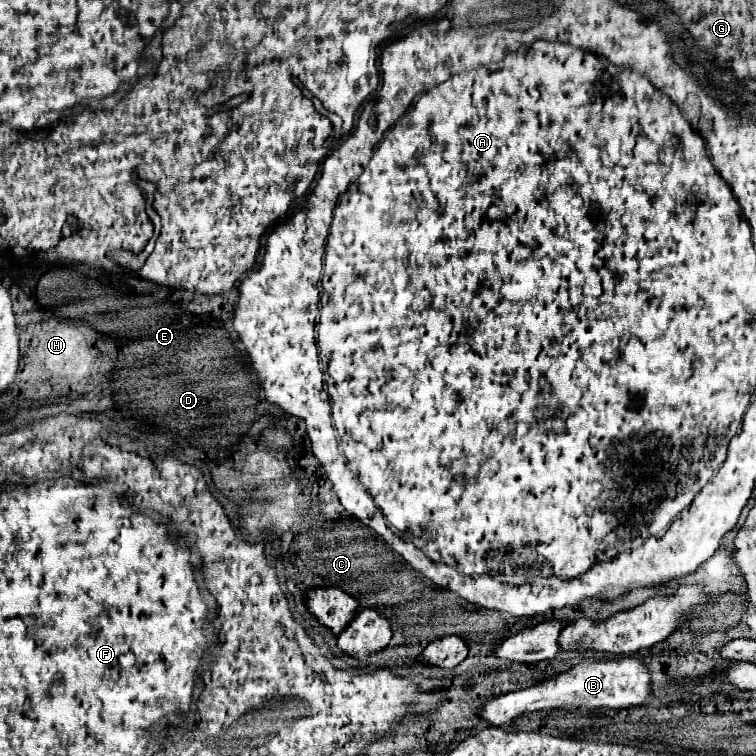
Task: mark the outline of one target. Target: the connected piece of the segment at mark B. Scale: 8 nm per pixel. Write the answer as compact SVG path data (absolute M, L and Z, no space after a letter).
M614 657L600 663L580 663L568 673L562 673L554 679L546 679L542 683L534 683L526 689L508 691L486 705L476 709L476 715L486 723L500 727L510 723L518 715L542 711L542 709L566 709L566 707L588 707L588 709L626 709L632 705L642 705L650 697L650 673L646 665L636 657Z

